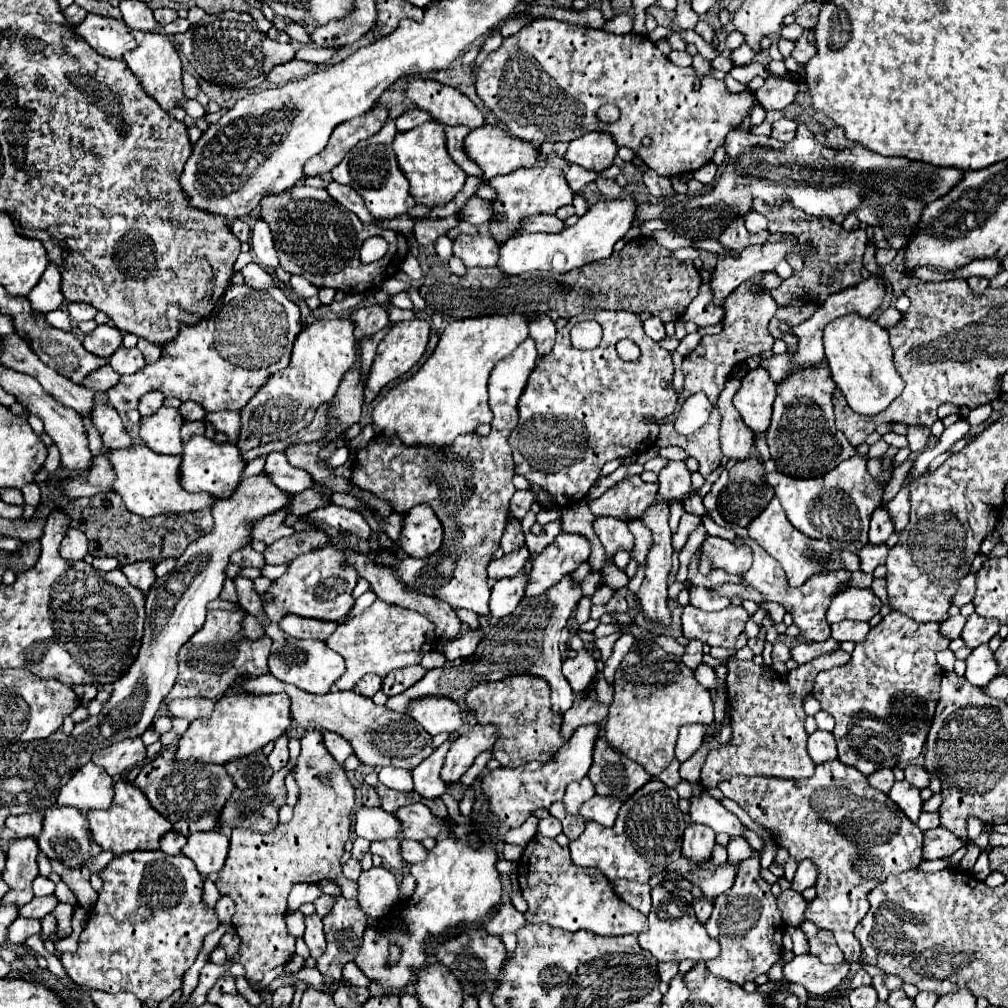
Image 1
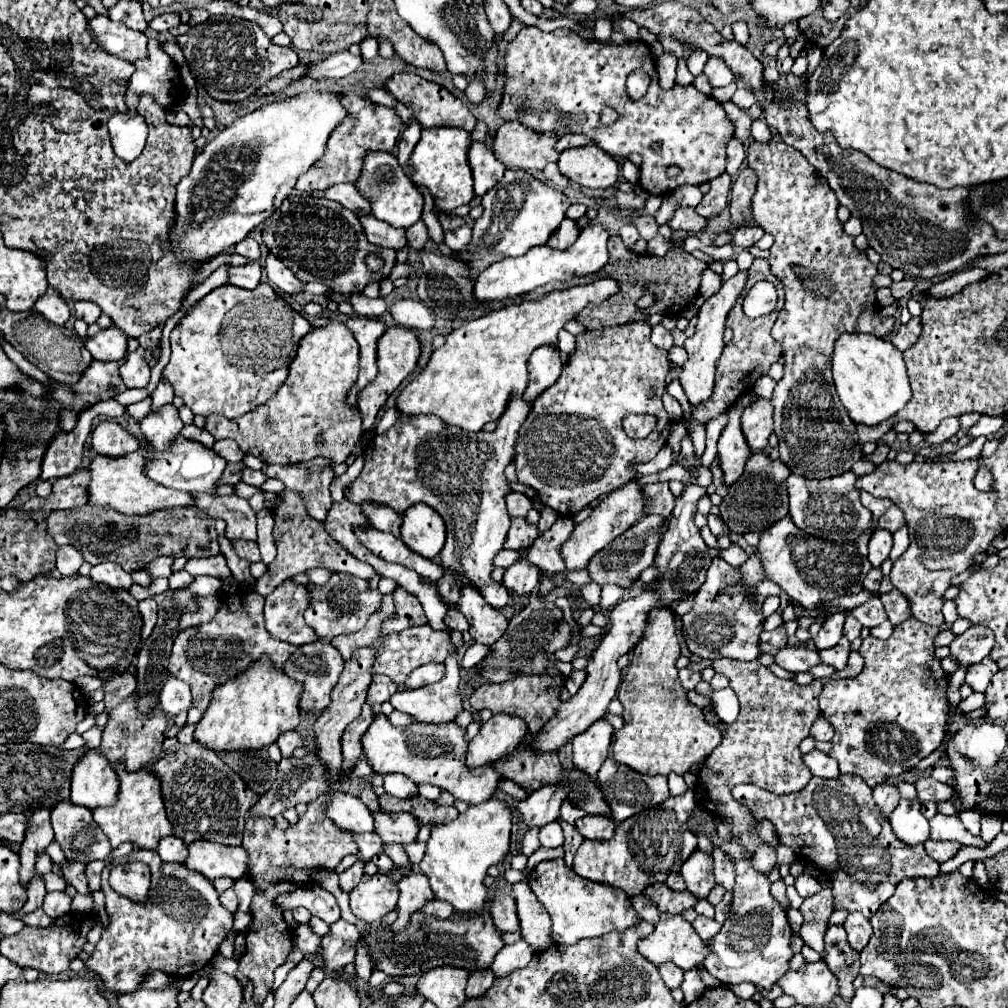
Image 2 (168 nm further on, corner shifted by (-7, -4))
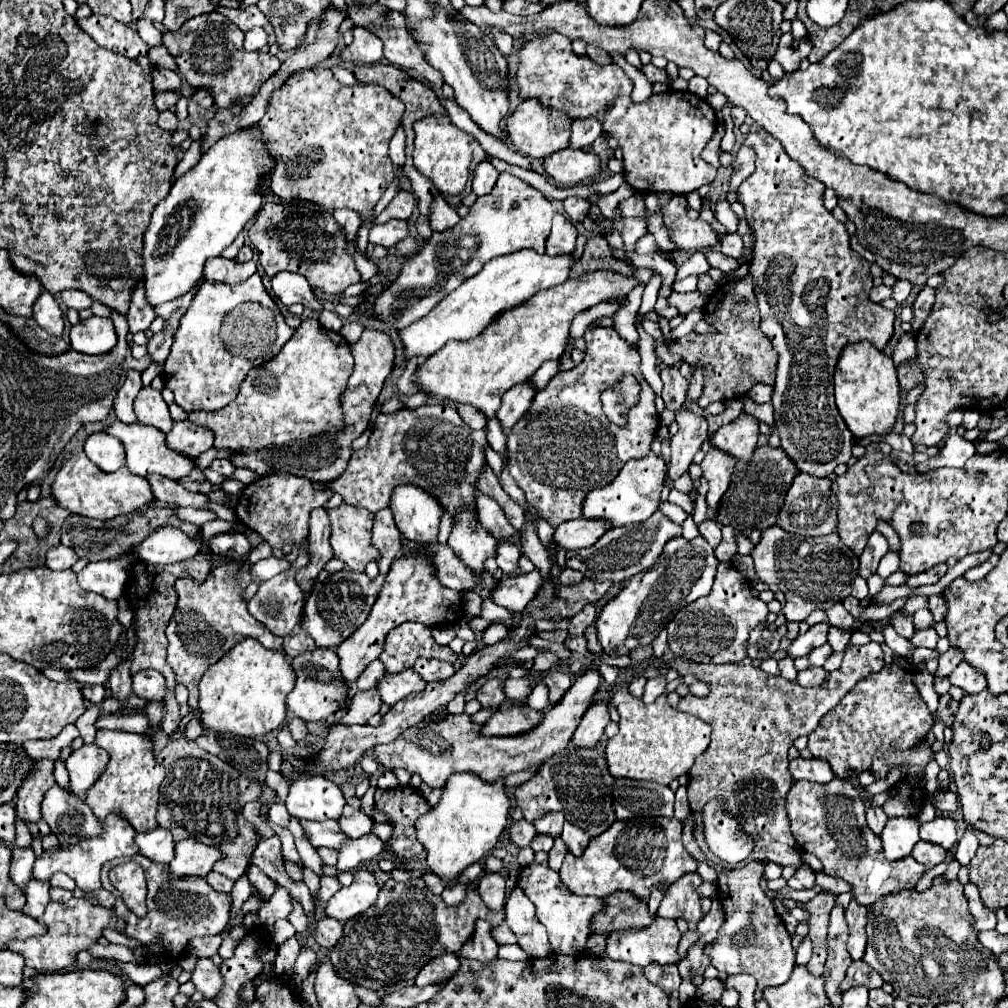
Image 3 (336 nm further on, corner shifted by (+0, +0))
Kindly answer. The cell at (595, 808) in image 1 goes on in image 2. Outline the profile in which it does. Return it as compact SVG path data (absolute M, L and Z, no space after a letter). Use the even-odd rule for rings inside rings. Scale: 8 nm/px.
M583 816L575 826L585 840L609 840L615 834L615 824L605 816Z

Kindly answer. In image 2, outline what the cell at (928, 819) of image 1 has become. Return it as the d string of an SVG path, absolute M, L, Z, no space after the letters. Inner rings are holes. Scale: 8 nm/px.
M935 814L931 820L931 840L955 840L963 846L979 846L983 848L983 842L978 836L973 836L969 830L965 830L959 816L943 816Z

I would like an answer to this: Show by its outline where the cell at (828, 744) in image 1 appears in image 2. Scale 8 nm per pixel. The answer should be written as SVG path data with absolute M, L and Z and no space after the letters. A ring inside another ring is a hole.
M813 750L809 754L803 756L803 764L811 770L813 776L819 776L819 778L837 778L839 776L839 766L835 764L835 760L831 760L827 754L819 752L819 750Z

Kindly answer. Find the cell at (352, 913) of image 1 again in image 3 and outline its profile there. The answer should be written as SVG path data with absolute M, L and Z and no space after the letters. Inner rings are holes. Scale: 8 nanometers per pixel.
M322 918L316 928L316 940L324 948L334 948L336 940L342 936L342 924L332 918Z

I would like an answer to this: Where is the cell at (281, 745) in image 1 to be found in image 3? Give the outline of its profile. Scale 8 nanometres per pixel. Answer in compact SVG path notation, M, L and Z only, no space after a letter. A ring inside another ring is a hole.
M294 718L294 720L288 724L288 728L290 728L290 734L292 734L292 738L294 738L296 742L302 742L302 740L306 738L306 734L308 734L308 730L306 730L306 726L304 726L304 722L302 722L300 718Z

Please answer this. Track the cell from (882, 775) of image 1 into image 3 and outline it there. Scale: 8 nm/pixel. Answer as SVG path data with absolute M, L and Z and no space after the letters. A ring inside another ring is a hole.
M868 806L866 820L868 820L868 828L872 828L872 832L880 836L880 832L882 832L882 828L884 828L884 824L886 824L888 816L884 816L884 810L882 810L882 806L878 806L878 808L874 808L874 806Z

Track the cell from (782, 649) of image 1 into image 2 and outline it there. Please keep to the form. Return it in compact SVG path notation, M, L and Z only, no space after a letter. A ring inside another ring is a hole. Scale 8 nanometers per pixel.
M787 646L775 654L775 662L791 672L807 672L809 668L821 664L821 658L815 650Z

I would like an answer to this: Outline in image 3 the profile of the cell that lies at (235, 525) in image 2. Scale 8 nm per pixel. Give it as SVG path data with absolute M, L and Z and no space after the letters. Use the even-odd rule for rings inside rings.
M152 474L146 476L150 480L152 492L156 496L156 500L160 502L170 502L176 506L192 506L192 508L206 508L208 510L208 496L200 494L200 492L188 492L184 486L180 486L176 480L168 480L166 476L160 474Z

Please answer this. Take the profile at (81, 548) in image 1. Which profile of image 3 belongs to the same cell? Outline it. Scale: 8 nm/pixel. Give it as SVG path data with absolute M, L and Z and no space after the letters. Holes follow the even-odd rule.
M64 544L52 546L46 554L46 566L52 570L68 570L74 566L76 560L78 560L76 552Z

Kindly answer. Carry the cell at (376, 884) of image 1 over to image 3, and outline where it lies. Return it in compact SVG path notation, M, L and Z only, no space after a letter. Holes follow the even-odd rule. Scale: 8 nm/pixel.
M356 870L354 872L354 882L342 890L338 890L328 906L326 914L340 920L342 924L362 912L366 912L370 906L376 904L380 886L376 882L376 876L368 870Z

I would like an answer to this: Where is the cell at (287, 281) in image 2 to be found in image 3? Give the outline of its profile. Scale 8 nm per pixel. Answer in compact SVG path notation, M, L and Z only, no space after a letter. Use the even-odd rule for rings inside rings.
M278 272L278 276L270 278L272 282L272 292L278 296L278 300L286 306L290 304L304 304L306 308L312 310L320 310L322 306L318 304L316 296L312 294L312 288L308 284L308 280L304 280L304 276L294 274L294 272Z

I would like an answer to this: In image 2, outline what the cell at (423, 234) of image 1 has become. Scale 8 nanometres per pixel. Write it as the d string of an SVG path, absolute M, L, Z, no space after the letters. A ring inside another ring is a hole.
M421 220L415 222L411 228L407 228L405 234L407 234L407 246L409 246L409 248L415 248L415 250L425 248L425 244L427 244L427 240L429 240L427 226L425 226Z

